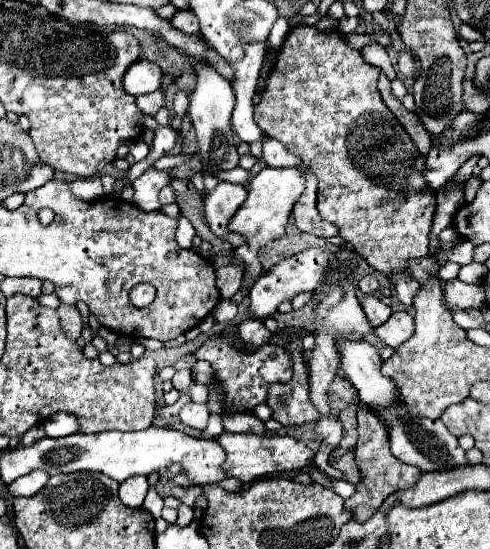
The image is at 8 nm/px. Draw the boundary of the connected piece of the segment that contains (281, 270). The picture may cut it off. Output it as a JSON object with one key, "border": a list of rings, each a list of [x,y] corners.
{"border":[[[305,249],[301,253],[295,253],[289,259],[283,259],[271,271],[263,273],[257,279],[257,283],[253,283],[251,293],[249,293],[249,297],[251,297],[251,305],[249,305],[251,319],[257,317],[259,321],[265,321],[267,317],[271,317],[277,311],[279,303],[283,303],[285,299],[293,299],[297,293],[303,293],[303,291],[315,291],[323,283],[325,267],[327,267],[331,257],[333,257],[333,253],[329,249]]]}

